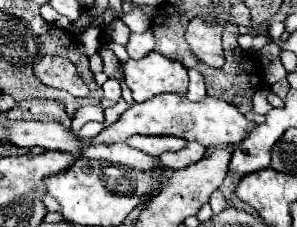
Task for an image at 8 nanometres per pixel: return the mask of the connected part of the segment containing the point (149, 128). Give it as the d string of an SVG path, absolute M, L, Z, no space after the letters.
M160 94L158 98L152 98L150 102L132 104L112 126L106 126L96 138L90 142L94 144L116 144L124 142L126 138L134 134L146 134L146 136L178 136L196 140L204 144L206 148L216 148L224 144L240 144L252 130L256 128L254 122L246 120L236 106L208 96L202 102L190 102L186 96L178 94Z

